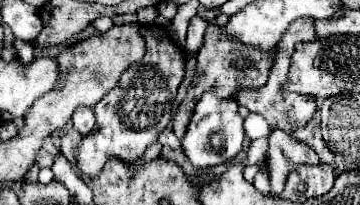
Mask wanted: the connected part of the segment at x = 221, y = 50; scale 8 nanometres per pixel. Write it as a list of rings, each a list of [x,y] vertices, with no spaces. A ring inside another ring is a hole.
[[[209,23],[207,33],[205,33],[205,43],[203,43],[201,51],[197,53],[197,77],[191,83],[191,87],[187,89],[187,95],[181,101],[181,105],[179,105],[177,113],[175,113],[175,119],[173,119],[173,133],[177,135],[177,139],[181,139],[185,135],[185,129],[187,129],[189,119],[193,115],[193,109],[195,109],[197,101],[201,99],[201,95],[205,91],[215,91],[215,95],[219,95],[221,99],[229,99],[239,89],[257,89],[267,81],[271,67],[273,67],[273,55],[265,55],[265,51],[261,51],[261,49],[237,43],[235,39],[229,39],[225,35],[223,27],[217,27],[217,25]],[[239,57],[245,57],[245,59],[249,59],[253,63],[249,67],[249,71],[239,71],[239,69],[233,67],[233,61],[239,59]]]

